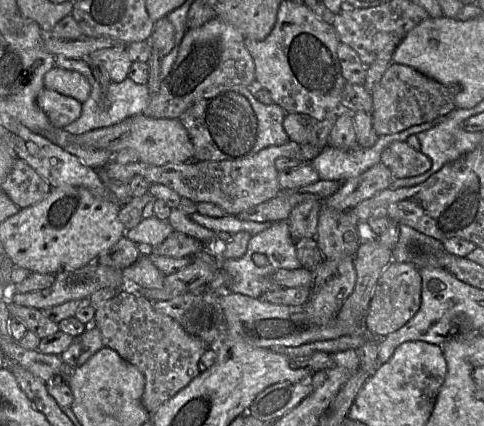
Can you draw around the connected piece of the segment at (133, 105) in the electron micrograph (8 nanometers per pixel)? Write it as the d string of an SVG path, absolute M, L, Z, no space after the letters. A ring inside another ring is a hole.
M55 56L55 67L72 70L82 74L91 85L88 99L82 103L82 111L77 120L66 125L63 129L71 134L83 134L96 129L109 127L138 114L144 114L151 96L146 84L137 84L126 78L123 82L112 82L106 92L97 76L91 74L88 63L81 59L69 59L63 56Z

